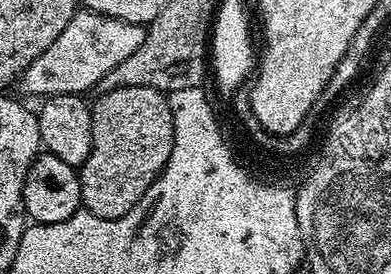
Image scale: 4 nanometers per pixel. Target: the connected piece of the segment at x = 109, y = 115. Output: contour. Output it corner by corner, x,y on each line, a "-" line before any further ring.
129,85
104,91
99,100
91,103
93,117
93,149
82,167
78,168
82,206
102,219
120,219
141,201
145,189
165,169
173,149
173,113
167,104
167,95
152,87

